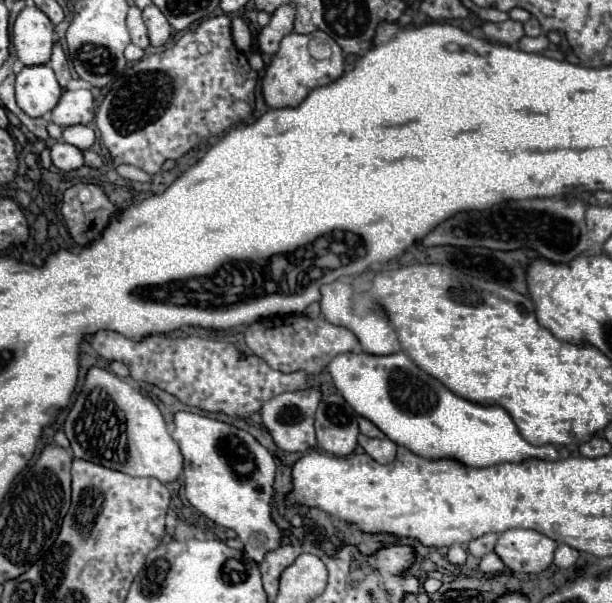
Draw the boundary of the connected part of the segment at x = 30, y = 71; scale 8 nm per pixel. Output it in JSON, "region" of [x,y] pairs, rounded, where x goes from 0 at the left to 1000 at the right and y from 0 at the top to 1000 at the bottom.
{"region":[[[78,106],[39,109],[26,123],[26,166],[46,192],[72,192],[95,172],[101,146]]]}

